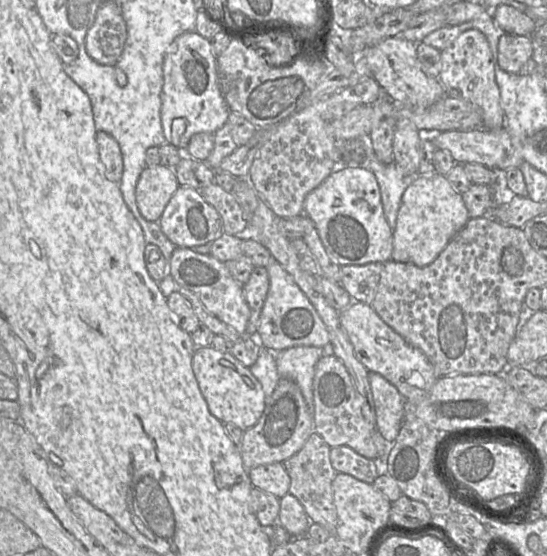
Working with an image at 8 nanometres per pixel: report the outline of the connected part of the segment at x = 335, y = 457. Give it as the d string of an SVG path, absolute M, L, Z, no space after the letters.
M348 446L331 448L330 461L337 473L349 474L368 484L372 484L379 475L386 474L379 462L358 454Z

